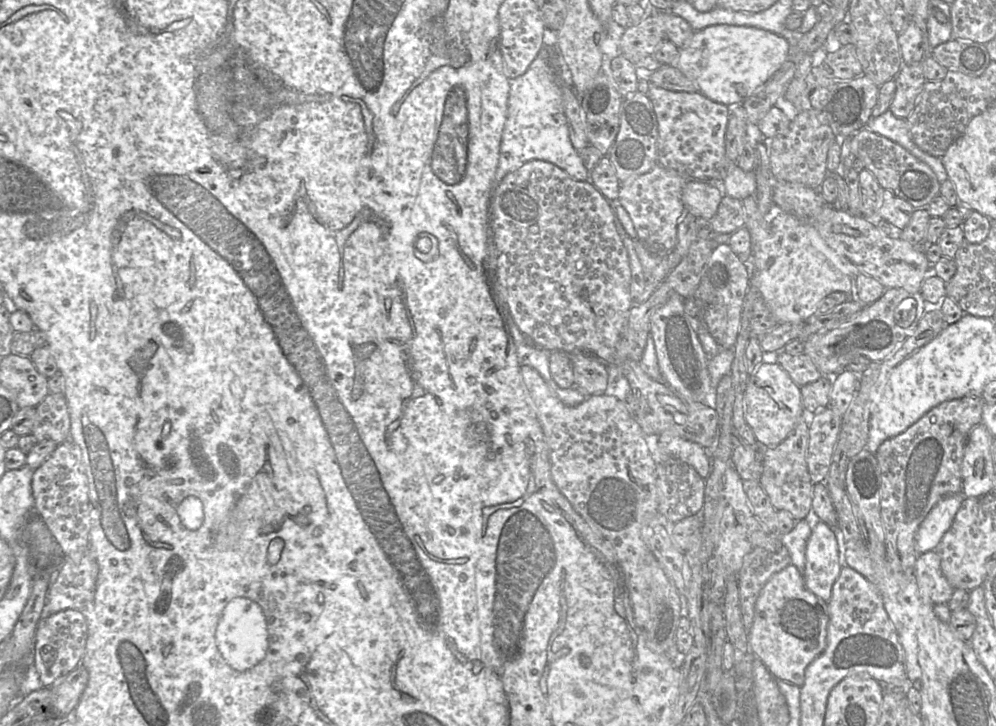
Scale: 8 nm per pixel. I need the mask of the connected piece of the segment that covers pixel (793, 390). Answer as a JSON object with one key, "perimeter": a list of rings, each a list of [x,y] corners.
{"perimeter":[[[762,362],[749,376],[744,395],[744,418],[762,448],[774,447],[784,441],[804,414],[801,387],[781,365]]]}

